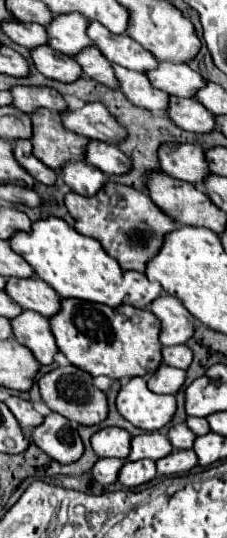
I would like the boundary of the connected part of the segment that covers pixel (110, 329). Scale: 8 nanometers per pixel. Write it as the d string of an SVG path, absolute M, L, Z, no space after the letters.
M62 299L60 311L48 321L56 345L66 355L66 359L94 377L144 377L152 373L162 361L158 341L160 321L148 309L136 309L126 303L120 307L104 307L100 303L88 303L80 299Z

